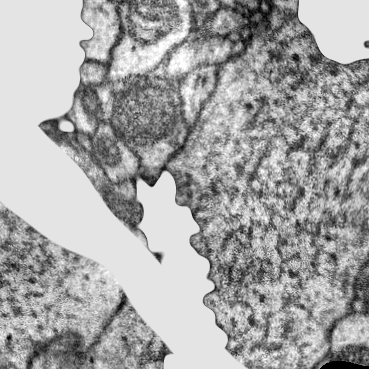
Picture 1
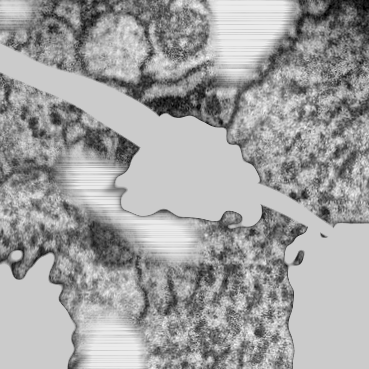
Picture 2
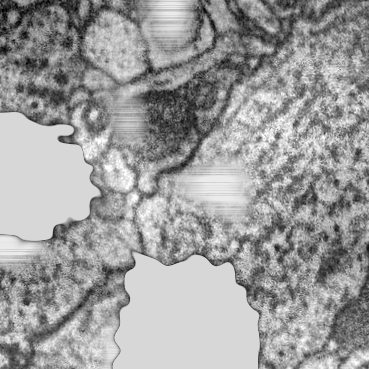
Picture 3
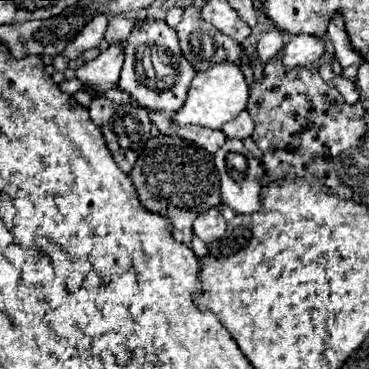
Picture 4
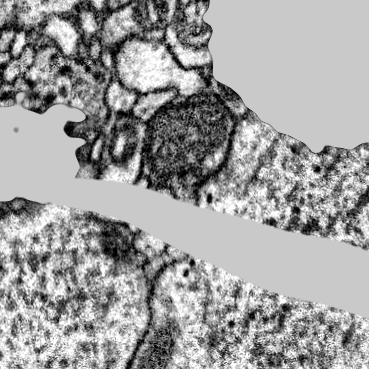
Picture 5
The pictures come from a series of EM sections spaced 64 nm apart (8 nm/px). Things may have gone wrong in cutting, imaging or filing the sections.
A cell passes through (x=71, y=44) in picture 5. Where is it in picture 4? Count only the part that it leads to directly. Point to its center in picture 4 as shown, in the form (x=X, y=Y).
(x=302, y=50)

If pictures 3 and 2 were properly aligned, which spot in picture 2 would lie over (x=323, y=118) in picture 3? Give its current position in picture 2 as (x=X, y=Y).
(x=338, y=114)

